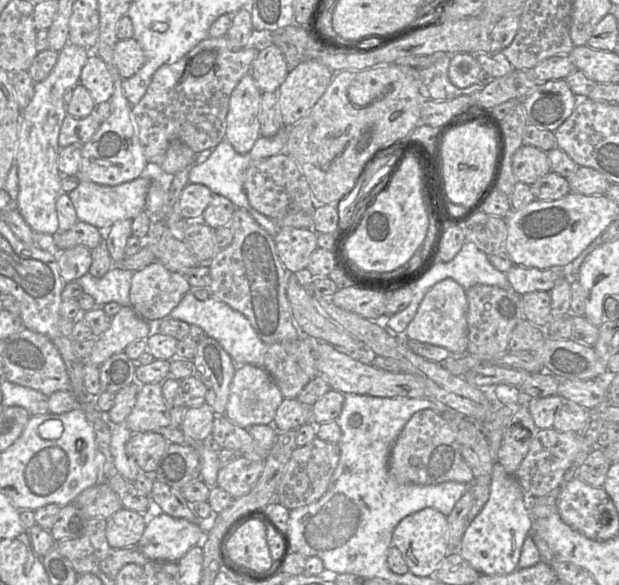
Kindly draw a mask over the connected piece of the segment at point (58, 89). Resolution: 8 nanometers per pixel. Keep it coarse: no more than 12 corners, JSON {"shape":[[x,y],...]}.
{"shape":[[67,43],[20,110],[17,210],[59,230],[59,133],[92,52]]}

